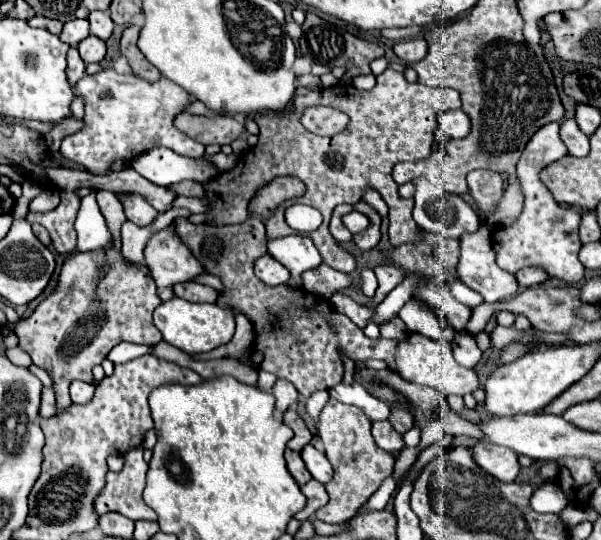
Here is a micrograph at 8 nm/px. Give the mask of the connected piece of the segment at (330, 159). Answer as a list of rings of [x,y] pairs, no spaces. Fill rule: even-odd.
[[[386,68],[380,76],[376,76],[376,86],[372,90],[356,90],[354,86],[350,84],[336,84],[332,88],[318,88],[318,90],[310,90],[310,88],[302,88],[298,86],[296,88],[296,94],[294,94],[294,100],[292,100],[292,106],[284,112],[258,112],[254,116],[254,122],[258,124],[260,128],[260,142],[256,148],[250,148],[248,152],[244,152],[240,158],[238,158],[238,164],[228,170],[228,172],[222,172],[218,178],[214,178],[212,182],[208,184],[192,184],[192,182],[180,182],[178,186],[170,186],[172,190],[176,190],[180,196],[206,196],[212,200],[212,210],[208,212],[210,216],[210,224],[240,224],[244,220],[250,218],[250,210],[248,210],[248,204],[250,200],[256,196],[256,192],[266,186],[268,182],[272,182],[274,178],[278,176],[296,176],[304,182],[306,186],[306,192],[298,198],[292,198],[288,202],[284,202],[282,206],[278,206],[272,216],[266,218],[264,226],[266,226],[266,236],[268,238],[282,238],[282,236],[290,236],[292,232],[298,234],[296,230],[292,230],[286,220],[284,220],[284,210],[286,210],[286,204],[292,206],[292,204],[308,204],[308,206],[314,206],[316,210],[322,212],[324,216],[324,222],[320,224],[318,230],[310,232],[310,238],[312,242],[316,244],[318,252],[322,254],[324,258],[324,264],[340,270],[340,272],[354,272],[356,268],[356,262],[354,262],[354,256],[350,252],[346,252],[344,248],[340,248],[340,244],[332,238],[332,234],[328,232],[328,222],[330,222],[330,214],[334,210],[334,206],[338,204],[356,204],[364,190],[368,186],[376,188],[382,198],[386,200],[390,213],[388,214],[389,227],[388,236],[389,242],[392,246],[399,246],[400,244],[406,244],[406,242],[412,242],[412,240],[418,240],[418,226],[416,222],[412,220],[412,198],[400,198],[398,196],[398,184],[392,180],[392,168],[394,164],[398,162],[414,162],[414,160],[424,160],[432,154],[432,146],[434,146],[434,130],[436,130],[436,116],[440,116],[440,112],[444,110],[456,110],[460,108],[460,92],[456,88],[430,88],[426,84],[420,84],[420,82],[414,82],[410,84],[402,72],[396,72],[392,68]],[[308,106],[330,106],[330,108],[336,108],[336,110],[342,110],[344,114],[350,116],[350,122],[348,126],[336,134],[336,136],[330,136],[330,138],[322,138],[322,136],[316,136],[312,132],[308,132],[302,124],[300,124],[300,116],[302,116],[302,110],[308,108]]]

